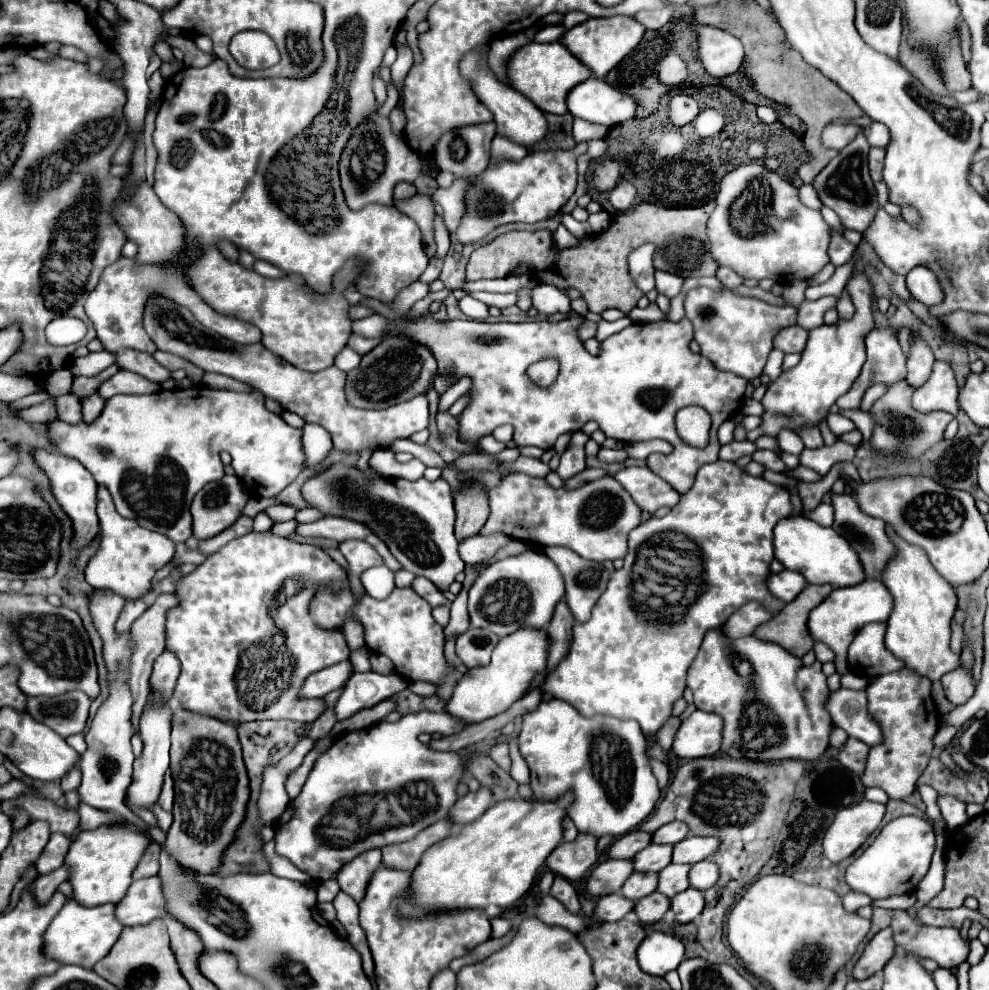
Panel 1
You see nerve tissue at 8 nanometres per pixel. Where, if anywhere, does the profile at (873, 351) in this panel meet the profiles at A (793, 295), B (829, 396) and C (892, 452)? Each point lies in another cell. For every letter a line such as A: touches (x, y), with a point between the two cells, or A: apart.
A: apart
B: touches (865, 346)
C: touches (896, 382)

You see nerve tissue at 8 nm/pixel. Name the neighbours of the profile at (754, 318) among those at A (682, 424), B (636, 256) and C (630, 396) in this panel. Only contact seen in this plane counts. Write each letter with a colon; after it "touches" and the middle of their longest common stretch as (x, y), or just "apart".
A: apart
B: apart
C: touches (723, 371)

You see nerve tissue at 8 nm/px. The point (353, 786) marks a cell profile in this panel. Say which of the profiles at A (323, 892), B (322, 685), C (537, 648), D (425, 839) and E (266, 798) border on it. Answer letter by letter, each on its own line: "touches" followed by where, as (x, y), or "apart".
A: touches (326, 880)
B: apart
C: touches (455, 718)
D: touches (415, 835)
E: touches (282, 812)

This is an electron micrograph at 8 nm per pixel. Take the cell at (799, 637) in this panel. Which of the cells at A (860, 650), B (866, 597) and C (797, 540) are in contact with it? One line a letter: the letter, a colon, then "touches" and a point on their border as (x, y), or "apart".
A: apart
B: touches (810, 612)
C: touches (822, 584)

